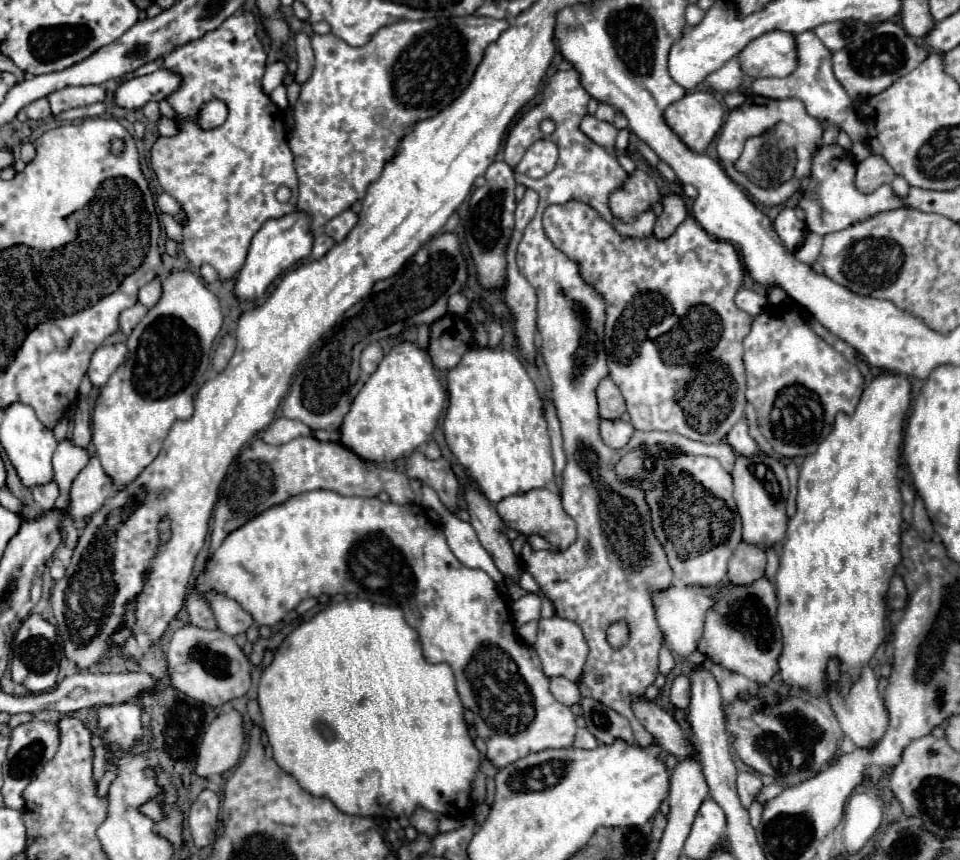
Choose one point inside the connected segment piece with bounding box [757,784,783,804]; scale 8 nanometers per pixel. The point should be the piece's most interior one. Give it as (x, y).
(772, 790)

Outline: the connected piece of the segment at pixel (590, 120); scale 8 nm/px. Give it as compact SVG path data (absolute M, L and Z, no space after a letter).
M585 116L581 122L581 130L599 146L603 148L611 148L615 146L615 136L617 136L617 128L609 122L601 122L595 116Z

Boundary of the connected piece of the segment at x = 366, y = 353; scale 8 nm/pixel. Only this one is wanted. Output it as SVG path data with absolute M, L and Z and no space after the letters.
M371 342L371 344L363 350L363 354L361 354L361 370L363 370L365 374L373 374L373 372L377 370L377 364L381 362L383 356L385 356L385 354L383 354L383 348L379 346L379 342Z

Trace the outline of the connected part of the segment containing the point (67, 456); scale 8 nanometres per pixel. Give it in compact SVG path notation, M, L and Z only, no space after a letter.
M69 440L59 442L55 456L53 456L53 470L55 470L55 480L57 486L61 488L61 496L57 498L55 506L65 510L67 508L67 498L69 498L69 484L75 480L77 472L85 468L89 460L89 454L85 448L73 446Z

